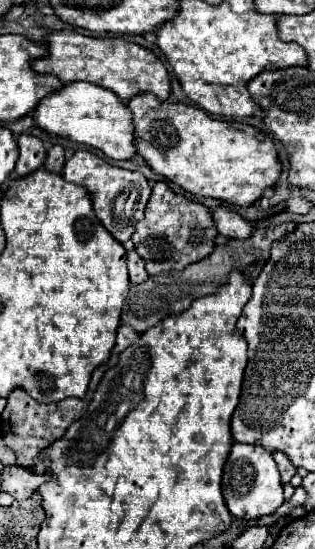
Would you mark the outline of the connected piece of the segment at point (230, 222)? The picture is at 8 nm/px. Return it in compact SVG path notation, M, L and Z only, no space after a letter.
M221 205L211 211L211 217L217 225L217 231L225 237L235 237L235 239L245 239L251 233L249 221L245 221L237 211Z

